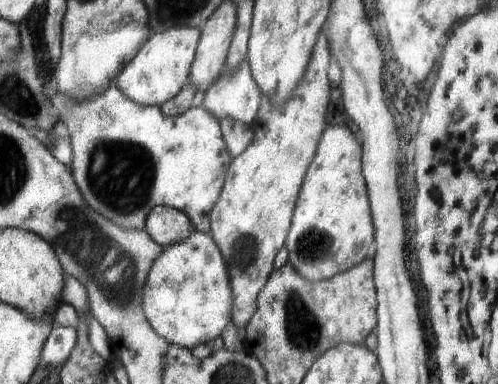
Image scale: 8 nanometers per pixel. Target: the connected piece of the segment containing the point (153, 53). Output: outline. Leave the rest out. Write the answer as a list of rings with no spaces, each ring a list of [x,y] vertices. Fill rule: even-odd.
[[[172,27],[152,34],[140,47],[132,62],[120,71],[115,86],[139,105],[160,107],[174,98],[188,82],[200,35],[201,32],[196,27]]]

